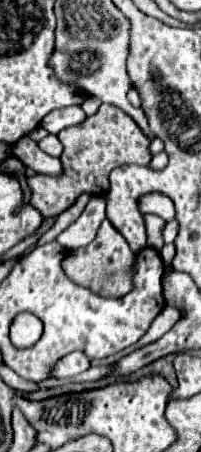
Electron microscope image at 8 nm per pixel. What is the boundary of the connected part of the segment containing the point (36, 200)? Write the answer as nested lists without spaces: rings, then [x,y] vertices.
[[[103,103],[95,115],[87,117],[83,125],[75,125],[59,133],[59,139],[63,143],[63,173],[59,177],[36,174],[27,178],[28,185],[31,185],[31,203],[43,219],[59,217],[83,193],[105,195],[109,191],[111,169],[127,163],[149,165],[153,157],[149,151],[151,141],[143,137],[143,131],[135,125],[135,121],[131,121],[131,117],[127,117],[119,107],[107,103]]]

